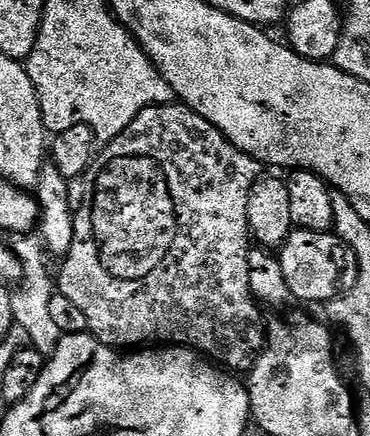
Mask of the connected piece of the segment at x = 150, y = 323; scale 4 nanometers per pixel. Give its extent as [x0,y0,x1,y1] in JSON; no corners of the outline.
[58,104,262,372]

